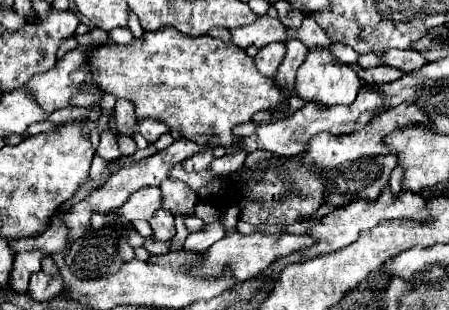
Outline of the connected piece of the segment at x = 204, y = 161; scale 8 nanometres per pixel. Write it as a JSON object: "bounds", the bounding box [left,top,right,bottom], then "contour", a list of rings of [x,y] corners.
{"bounds":[183,146,227,172],"contour":[[[223,146],[211,148],[211,150],[207,150],[207,152],[199,152],[199,156],[191,156],[191,160],[185,160],[185,162],[183,162],[183,168],[185,168],[187,172],[191,172],[191,170],[193,170],[193,172],[203,172],[203,170],[209,168],[211,160],[223,156],[225,152],[227,152],[227,150],[225,150]]]}

